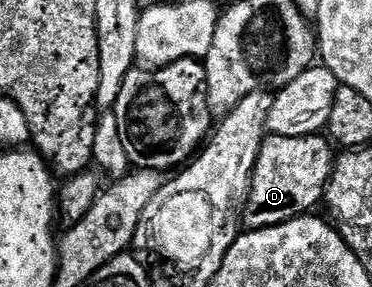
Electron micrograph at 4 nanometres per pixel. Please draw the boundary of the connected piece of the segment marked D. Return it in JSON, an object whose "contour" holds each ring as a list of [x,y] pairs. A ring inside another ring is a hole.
{"contour":[[[322,133],[304,137],[267,134],[254,166],[254,176],[250,178],[250,191],[240,212],[241,226],[247,232],[265,231],[313,212],[314,206],[323,202],[330,174],[334,172],[336,151],[333,149],[331,140]]]}

